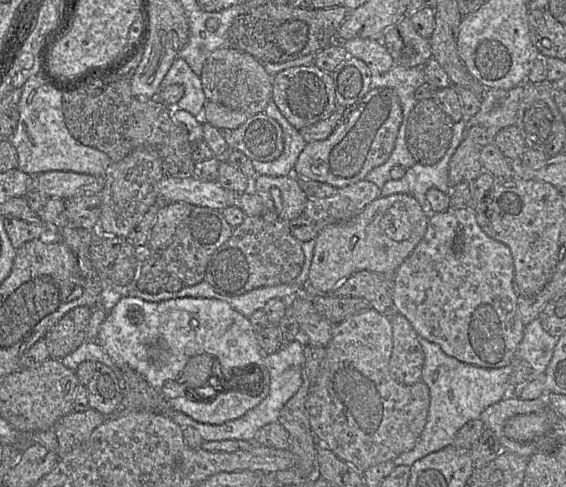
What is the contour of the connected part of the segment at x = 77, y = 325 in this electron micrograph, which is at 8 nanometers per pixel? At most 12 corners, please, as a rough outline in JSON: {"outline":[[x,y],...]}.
{"outline":[[90,307],[68,312],[44,336],[62,360],[87,340]]}

